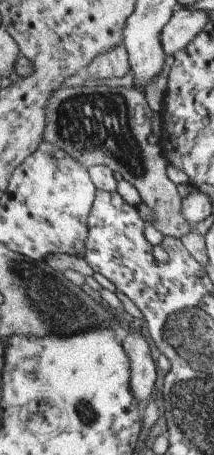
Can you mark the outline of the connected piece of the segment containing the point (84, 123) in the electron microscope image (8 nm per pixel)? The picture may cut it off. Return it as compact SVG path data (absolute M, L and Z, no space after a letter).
M65 85L49 97L44 142L59 147L87 169L103 165L119 180L131 183L139 191L141 202L153 211L153 227L165 237L181 241L191 233L193 225L181 213L182 198L177 185L167 176L163 149L147 142L151 134L149 113L144 93L133 87Z

